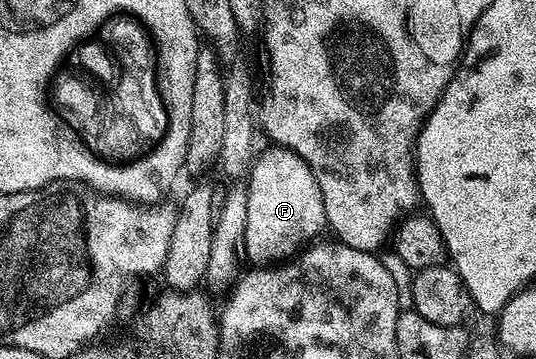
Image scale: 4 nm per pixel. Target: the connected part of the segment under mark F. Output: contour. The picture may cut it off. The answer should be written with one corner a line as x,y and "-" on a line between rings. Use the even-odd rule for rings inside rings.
271,145
269,149
263,154
261,151
255,157
245,183
248,192
248,228
244,232
242,248
245,261
247,258
249,265
254,268
269,268
293,259
299,251
309,247
319,237
317,234
321,230
327,229
324,200
320,184
316,184
316,176
312,176
312,168
308,168
308,164
300,160
300,156
282,146

